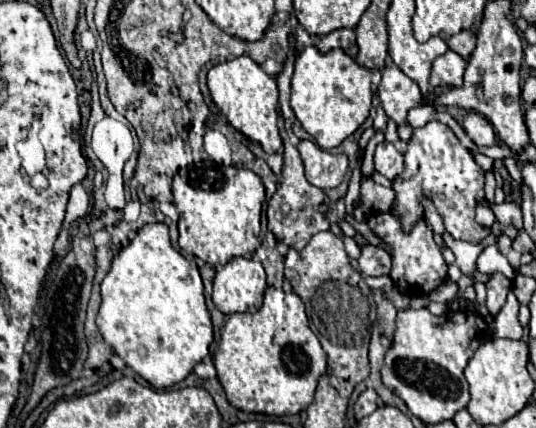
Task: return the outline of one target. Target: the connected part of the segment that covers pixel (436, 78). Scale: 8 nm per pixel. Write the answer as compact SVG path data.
M448 50L444 56L438 56L432 64L430 74L430 86L434 87L460 87L463 84L463 76L466 60L452 50Z

